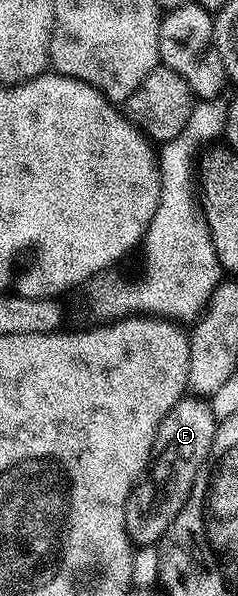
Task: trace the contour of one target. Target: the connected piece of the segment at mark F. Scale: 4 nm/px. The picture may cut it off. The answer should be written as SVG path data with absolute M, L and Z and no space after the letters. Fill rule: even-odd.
M195 396L180 398L178 404L170 408L166 420L162 420L160 431L157 432L152 445L152 461L148 464L147 473L164 474L164 491L160 491L154 483L148 482L149 480L141 480L128 497L126 532L128 539L137 547L156 546L178 516L178 512L182 512L196 477L202 473L202 467L209 461L217 425L218 420L211 405L205 399Z

